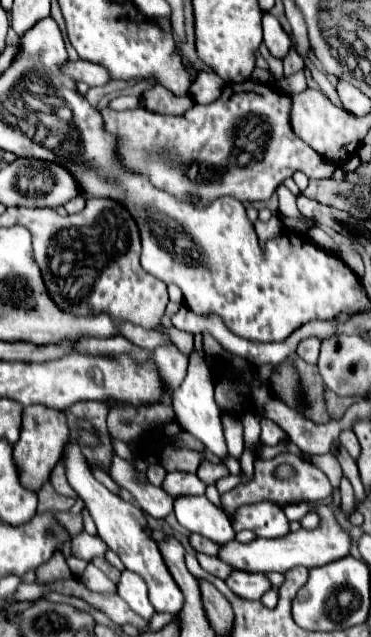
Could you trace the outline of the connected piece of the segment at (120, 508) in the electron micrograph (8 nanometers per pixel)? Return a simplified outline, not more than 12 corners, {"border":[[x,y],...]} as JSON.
{"border":[[67,444],[67,480],[101,540],[145,580],[151,606],[177,614],[183,594],[145,512],[91,474]]}

